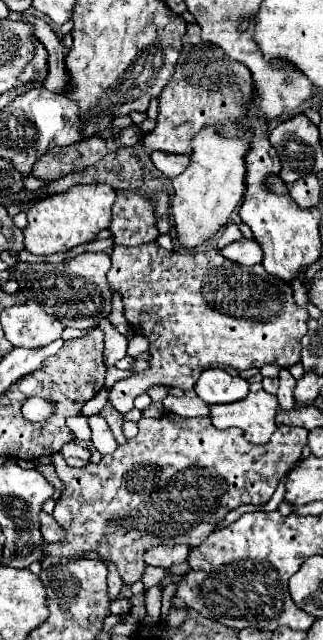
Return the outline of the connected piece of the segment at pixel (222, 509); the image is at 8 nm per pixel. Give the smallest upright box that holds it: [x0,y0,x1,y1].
[41,414,307,586]

